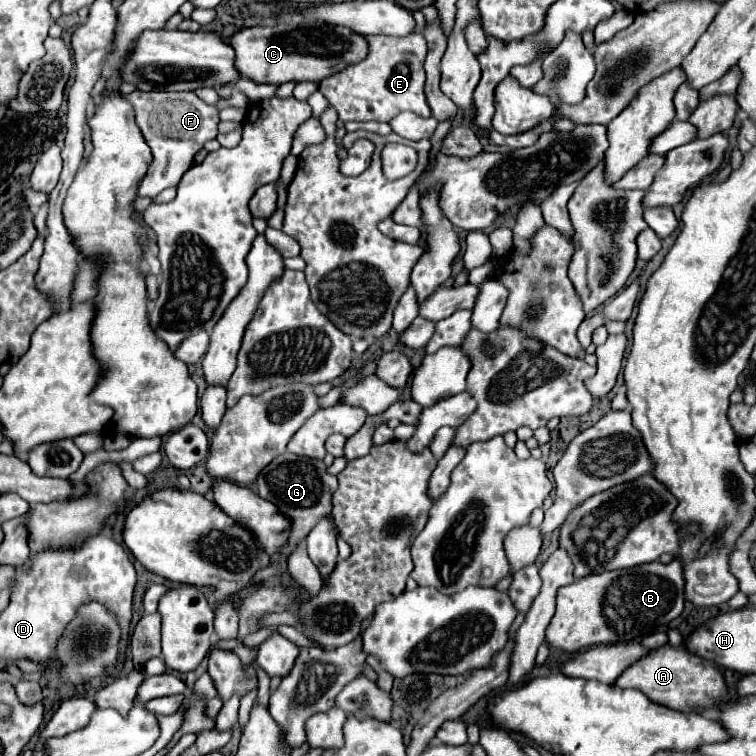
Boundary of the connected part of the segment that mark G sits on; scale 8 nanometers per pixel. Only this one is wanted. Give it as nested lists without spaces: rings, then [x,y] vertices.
[[[283,453],[273,463],[269,463],[257,479],[257,493],[259,497],[273,501],[281,513],[287,513],[291,519],[291,537],[287,547],[283,549],[285,555],[289,555],[303,537],[309,535],[313,525],[323,517],[331,513],[331,495],[337,489],[337,477],[327,473],[327,467],[319,459],[299,457],[291,453]]]

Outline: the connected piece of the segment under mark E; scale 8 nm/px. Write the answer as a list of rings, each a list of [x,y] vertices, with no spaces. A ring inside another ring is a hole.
[[[413,33],[413,37],[387,37],[387,35],[367,35],[369,41],[369,55],[365,61],[357,65],[345,67],[341,73],[335,73],[319,83],[319,91],[325,95],[329,105],[333,105],[339,113],[339,119],[343,123],[347,121],[391,121],[403,111],[413,111],[419,117],[429,117],[431,109],[425,101],[423,85],[425,85],[425,71],[423,61],[427,53],[427,45],[421,33]]]

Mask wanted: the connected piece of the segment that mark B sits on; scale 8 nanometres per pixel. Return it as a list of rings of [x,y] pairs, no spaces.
[[[673,559],[669,565],[655,561],[629,571],[613,571],[577,579],[559,589],[557,611],[547,629],[545,641],[549,647],[561,649],[563,653],[579,653],[595,645],[613,645],[645,637],[683,613],[683,585],[683,563],[679,559]]]

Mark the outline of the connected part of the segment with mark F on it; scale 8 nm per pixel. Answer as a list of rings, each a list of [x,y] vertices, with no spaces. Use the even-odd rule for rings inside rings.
[[[133,91],[127,95],[135,107],[135,121],[153,151],[153,165],[141,181],[139,197],[157,197],[163,189],[181,181],[183,173],[193,165],[193,157],[203,149],[205,141],[217,137],[219,111],[203,103],[195,93],[171,93],[171,91]]]

